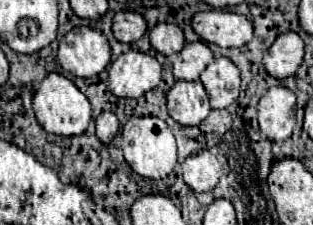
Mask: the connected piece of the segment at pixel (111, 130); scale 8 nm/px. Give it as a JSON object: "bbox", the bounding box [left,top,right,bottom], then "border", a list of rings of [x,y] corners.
{"bbox":[95,111,119,145],"border":[[[105,111],[95,119],[95,135],[103,145],[109,145],[119,131],[119,121],[113,113]]]}

